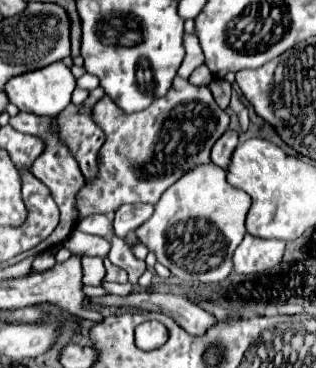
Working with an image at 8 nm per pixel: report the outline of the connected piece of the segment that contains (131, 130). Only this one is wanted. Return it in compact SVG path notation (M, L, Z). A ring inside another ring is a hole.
M175 78L167 96L159 98L149 106L149 110L141 110L137 114L123 114L111 98L103 96L93 110L93 122L103 128L105 144L99 150L97 158L97 176L93 180L85 180L83 188L75 194L77 206L77 222L87 218L89 214L111 214L125 202L145 202L155 204L161 194L181 178L181 174L189 172L191 166L201 166L209 162L209 152L219 136L229 128L229 114L217 106L209 88L197 88L189 84L189 80Z

